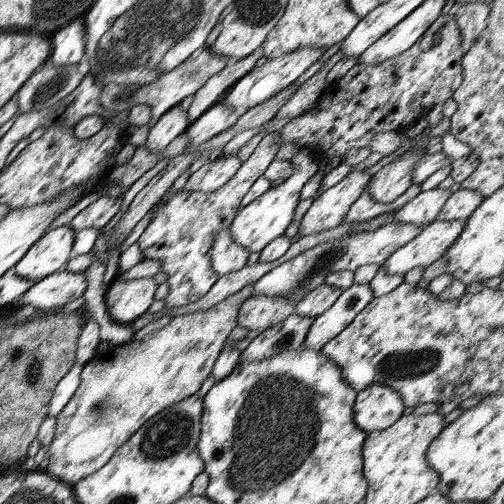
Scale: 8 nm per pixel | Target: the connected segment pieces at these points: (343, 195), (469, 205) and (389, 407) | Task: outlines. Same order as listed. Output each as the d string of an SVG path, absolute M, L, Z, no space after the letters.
M352 170L352 172L343 180L340 180L336 186L329 188L322 192L320 196L315 197L314 203L308 208L308 212L306 212L304 218L302 218L298 237L327 231L342 224L352 204L354 204L356 200L360 198L362 192L364 192L364 188L366 188L370 178L371 176L362 170Z
M459 189L446 200L437 220L465 222L484 200L484 196L480 196L480 192L476 190Z
M372 384L357 392L352 406L354 422L366 434L389 428L404 415L404 409L400 394L382 384Z

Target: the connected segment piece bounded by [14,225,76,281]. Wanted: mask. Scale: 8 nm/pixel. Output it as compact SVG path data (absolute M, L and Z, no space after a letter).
M69 225L50 230L16 264L15 274L27 280L40 281L54 272L63 271L71 259L75 236Z

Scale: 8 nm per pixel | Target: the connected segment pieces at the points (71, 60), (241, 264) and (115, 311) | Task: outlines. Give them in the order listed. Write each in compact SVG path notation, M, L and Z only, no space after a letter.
M76 18L60 32L54 34L51 42L51 56L48 59L50 66L79 65L84 57L86 47L84 33L84 18Z
M228 227L216 234L210 256L212 256L214 271L222 277L246 267L251 253L230 238L230 227Z
M117 277L106 292L106 312L114 322L130 325L150 308L158 287L154 278L120 282Z

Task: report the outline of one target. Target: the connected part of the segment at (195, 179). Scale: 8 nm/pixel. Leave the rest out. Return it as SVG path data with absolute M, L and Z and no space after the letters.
M238 156L219 157L214 162L205 161L204 166L200 170L196 170L192 174L192 178L188 178L184 190L204 193L216 192L228 184L228 180L232 180L242 164Z

